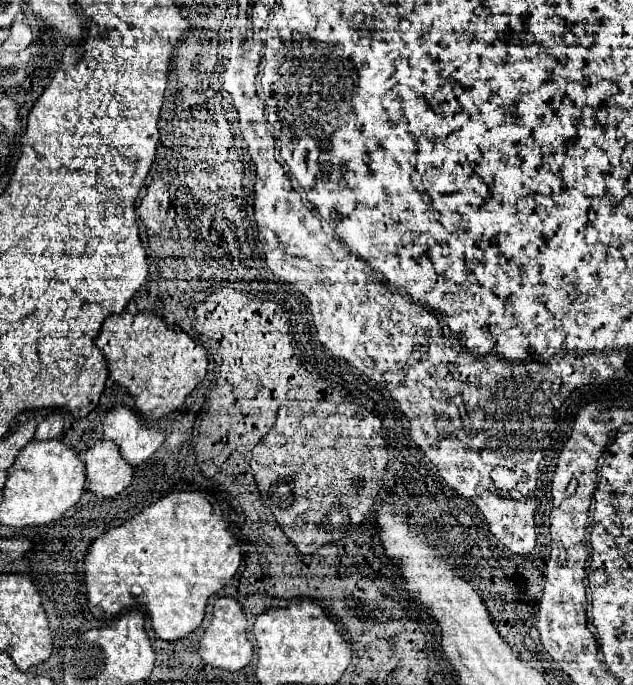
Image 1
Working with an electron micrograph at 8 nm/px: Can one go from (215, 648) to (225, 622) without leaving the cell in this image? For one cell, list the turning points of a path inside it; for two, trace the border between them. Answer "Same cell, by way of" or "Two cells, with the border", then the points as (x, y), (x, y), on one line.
Same cell, by way of (225, 636)

